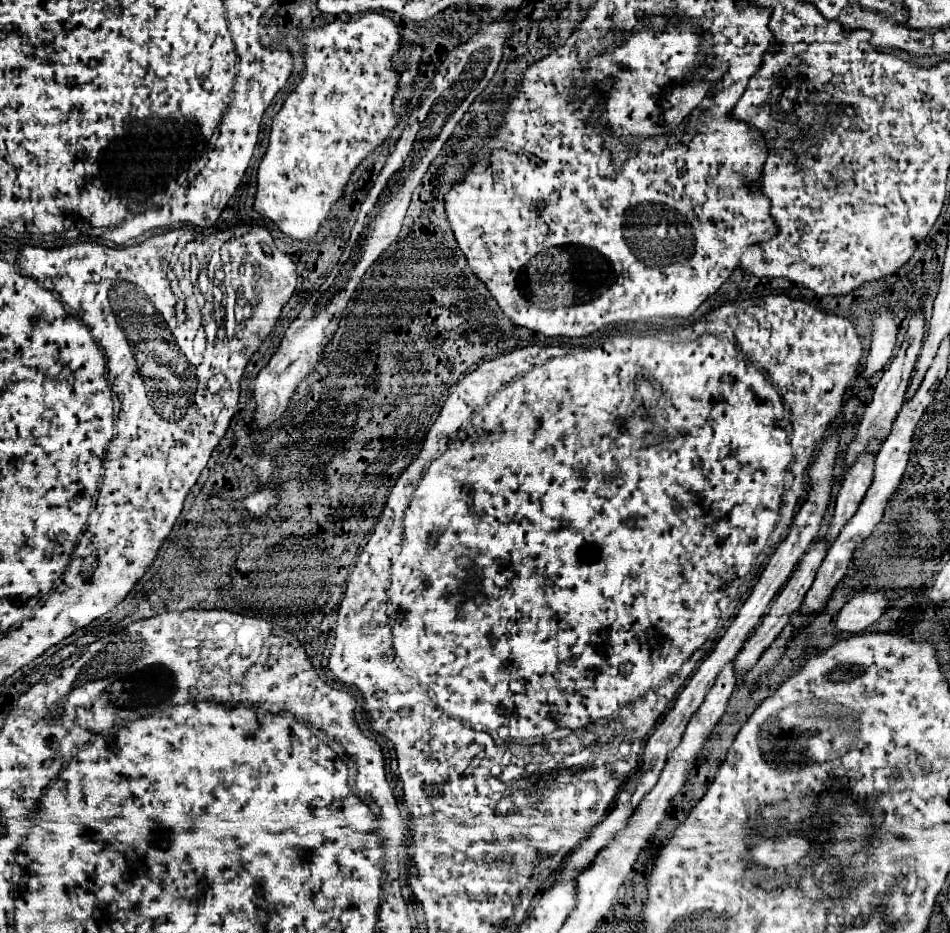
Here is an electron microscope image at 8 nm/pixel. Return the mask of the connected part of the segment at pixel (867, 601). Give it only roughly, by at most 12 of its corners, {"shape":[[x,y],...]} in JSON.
{"shape":[[883,594],[849,600],[835,628],[861,634],[885,612]]}

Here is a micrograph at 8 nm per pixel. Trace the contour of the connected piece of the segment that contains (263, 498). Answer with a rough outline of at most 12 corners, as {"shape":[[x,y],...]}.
{"shape":[[271,490],[243,500],[253,516],[263,516],[277,504]]}

